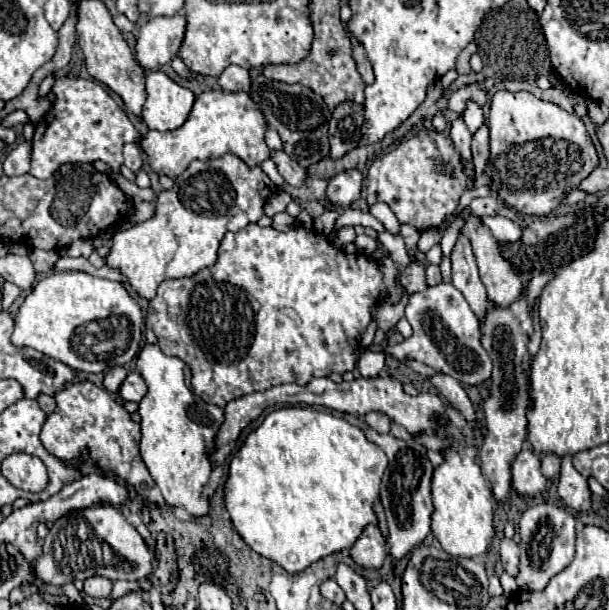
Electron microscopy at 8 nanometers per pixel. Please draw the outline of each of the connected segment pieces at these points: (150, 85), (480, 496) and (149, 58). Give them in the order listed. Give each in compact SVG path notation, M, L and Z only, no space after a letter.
M163 71L147 73L147 101L143 105L143 121L153 131L179 129L195 103L189 89L171 81Z
M451 405L447 407L445 417L447 417L445 433L451 435L453 439L451 439L451 451L443 453L445 461L433 473L431 491L433 491L435 511L431 515L431 529L441 549L447 555L475 559L489 553L495 537L495 529L493 529L495 497L487 489L485 479L481 475L481 467L477 465L477 447L481 445L483 437Z
M177 13L173 17L153 17L149 19L139 33L135 51L137 51L137 63L143 69L161 69L163 65L171 63L179 47L185 39L185 27L187 19L183 13Z

